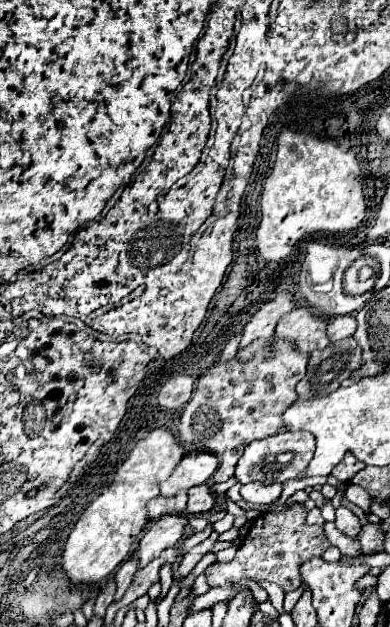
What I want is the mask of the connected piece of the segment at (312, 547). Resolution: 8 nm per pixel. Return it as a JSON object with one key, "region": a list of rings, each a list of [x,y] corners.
{"region":[[[301,502],[285,506],[281,512],[265,512],[253,520],[249,534],[243,538],[241,548],[237,550],[231,562],[213,562],[205,570],[207,584],[211,588],[235,588],[241,580],[253,582],[275,582],[283,588],[283,592],[291,592],[301,584],[299,568],[305,560],[321,556],[331,544],[321,526],[309,526],[305,522],[307,508]]]}

